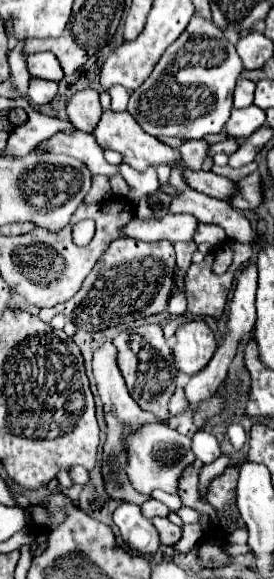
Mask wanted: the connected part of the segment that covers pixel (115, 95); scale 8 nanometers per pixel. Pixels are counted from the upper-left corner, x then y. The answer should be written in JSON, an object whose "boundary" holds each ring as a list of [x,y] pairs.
{"boundary":[[[112,86],[110,96],[112,96],[112,110],[126,110],[128,92],[122,86]]]}

